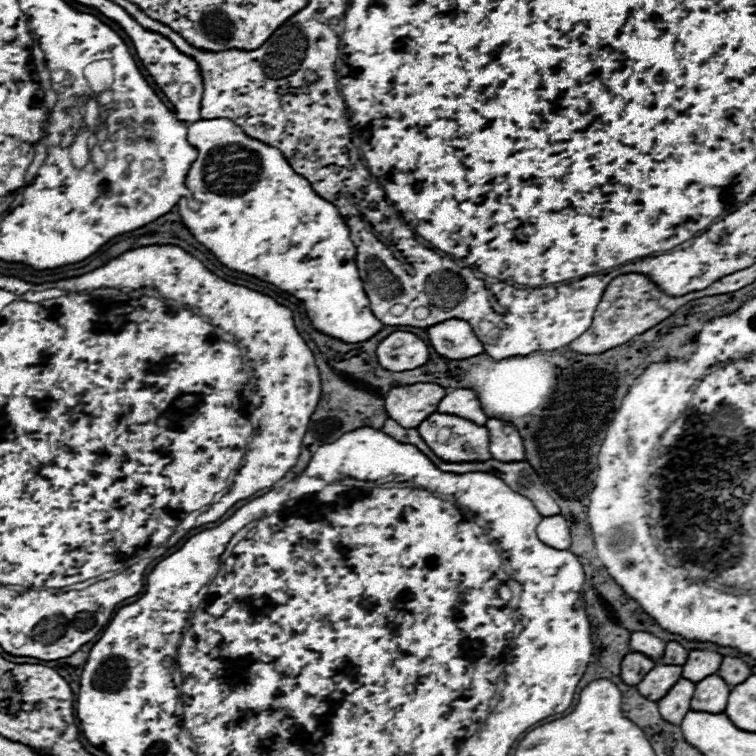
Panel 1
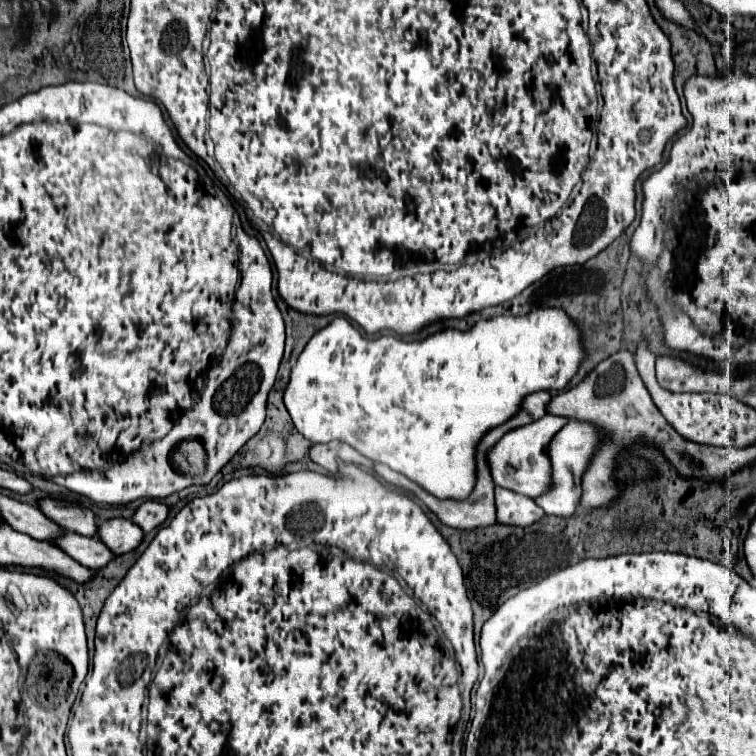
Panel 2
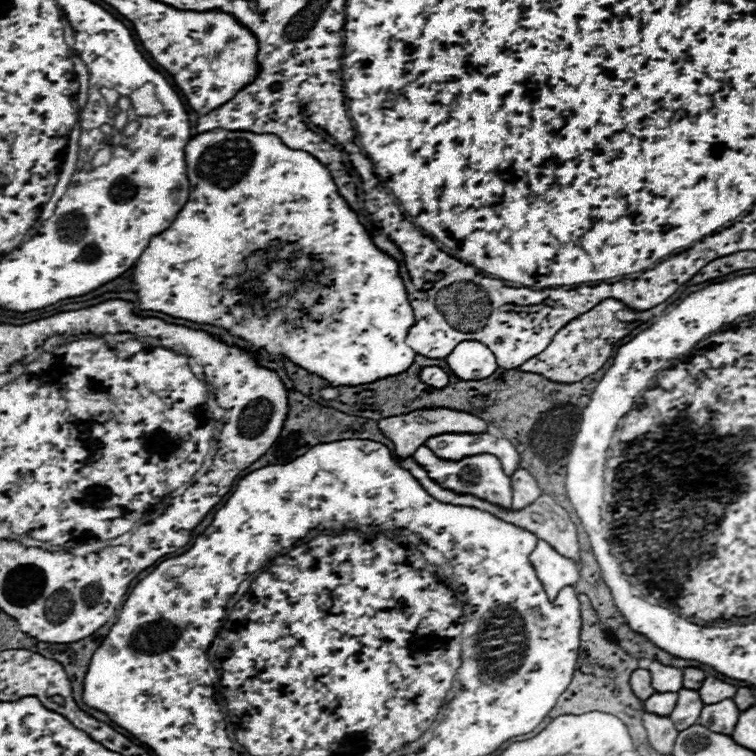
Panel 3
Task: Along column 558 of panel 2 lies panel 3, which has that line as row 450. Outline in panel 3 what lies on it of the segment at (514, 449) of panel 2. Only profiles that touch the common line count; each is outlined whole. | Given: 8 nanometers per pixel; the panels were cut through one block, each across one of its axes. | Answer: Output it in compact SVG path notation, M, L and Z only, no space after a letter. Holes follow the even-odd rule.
M420 446L414 454L414 460L418 460L418 464L422 464L422 468L426 468L428 476L442 488L452 490L456 494L470 494L470 496L478 496L480 500L486 500L490 504L502 506L506 510L510 510L510 502L512 502L512 486L510 486L510 478L504 474L502 464L496 456L490 454L478 454L478 456L468 456L462 458L458 462L446 462L436 458L426 446Z

